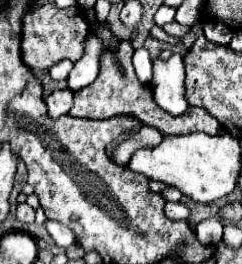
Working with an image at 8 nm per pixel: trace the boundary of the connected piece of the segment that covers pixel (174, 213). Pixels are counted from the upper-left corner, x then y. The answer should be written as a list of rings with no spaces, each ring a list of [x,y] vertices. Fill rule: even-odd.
[[[181,201],[167,203],[165,205],[165,215],[169,219],[183,219],[183,221],[187,221],[189,219],[189,213],[191,213],[191,207],[185,205],[185,203],[181,203]]]

